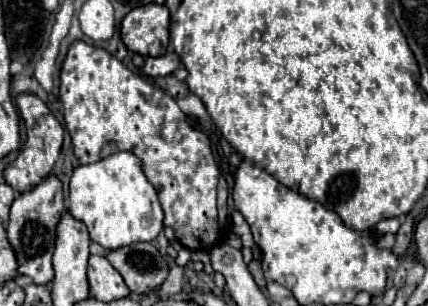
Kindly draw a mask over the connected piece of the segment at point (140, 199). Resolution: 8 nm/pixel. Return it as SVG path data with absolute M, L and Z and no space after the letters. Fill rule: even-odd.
M129 151L109 155L97 163L81 165L69 183L69 213L83 221L89 235L103 251L113 251L139 241L153 241L163 229L163 211L155 187L141 171L141 159Z

